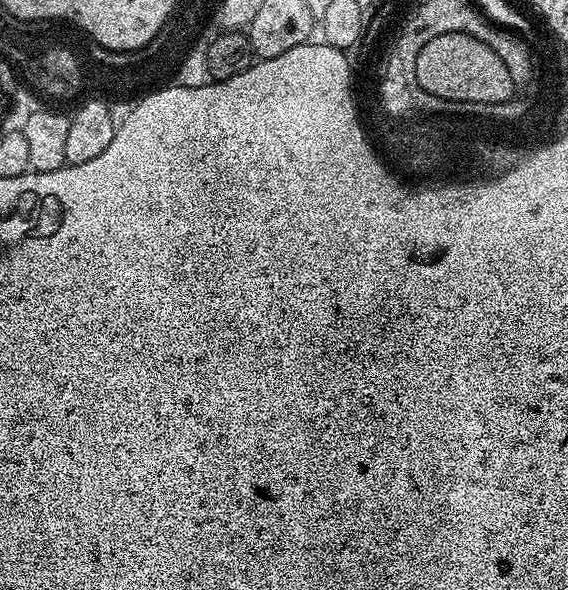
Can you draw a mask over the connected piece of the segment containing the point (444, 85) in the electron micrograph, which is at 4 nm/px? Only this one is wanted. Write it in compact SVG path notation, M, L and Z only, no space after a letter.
M463 32L432 37L417 51L415 71L417 81L426 93L451 95L452 98L503 99L515 84L505 62L489 45Z

